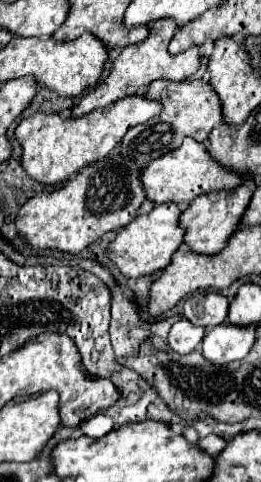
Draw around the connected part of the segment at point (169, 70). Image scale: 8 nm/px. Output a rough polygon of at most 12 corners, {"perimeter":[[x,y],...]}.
{"perimeter":[[150,24],[144,42],[126,46],[100,80],[70,110],[82,118],[146,84],[190,78],[198,48],[166,52],[176,30]]}

